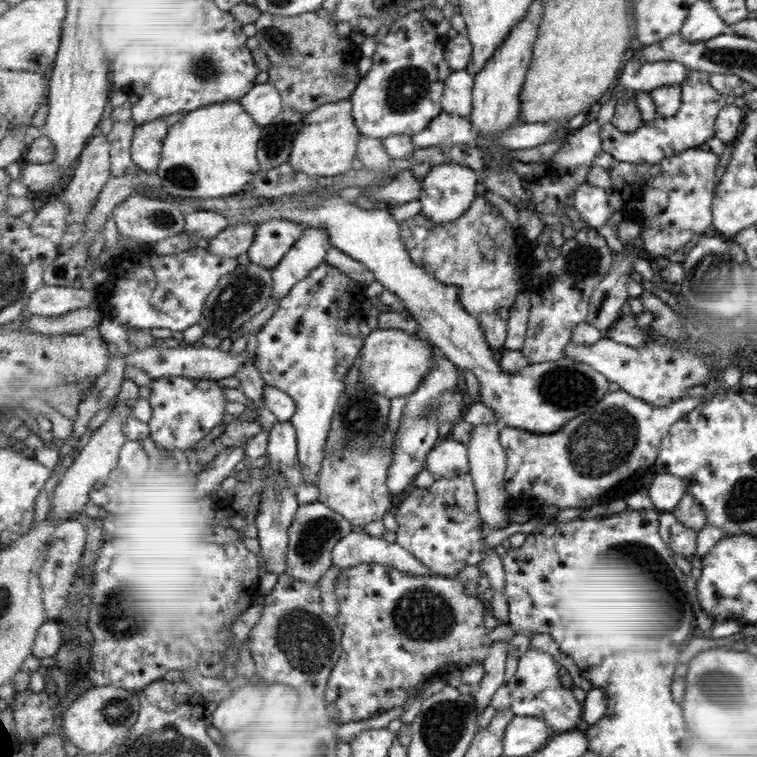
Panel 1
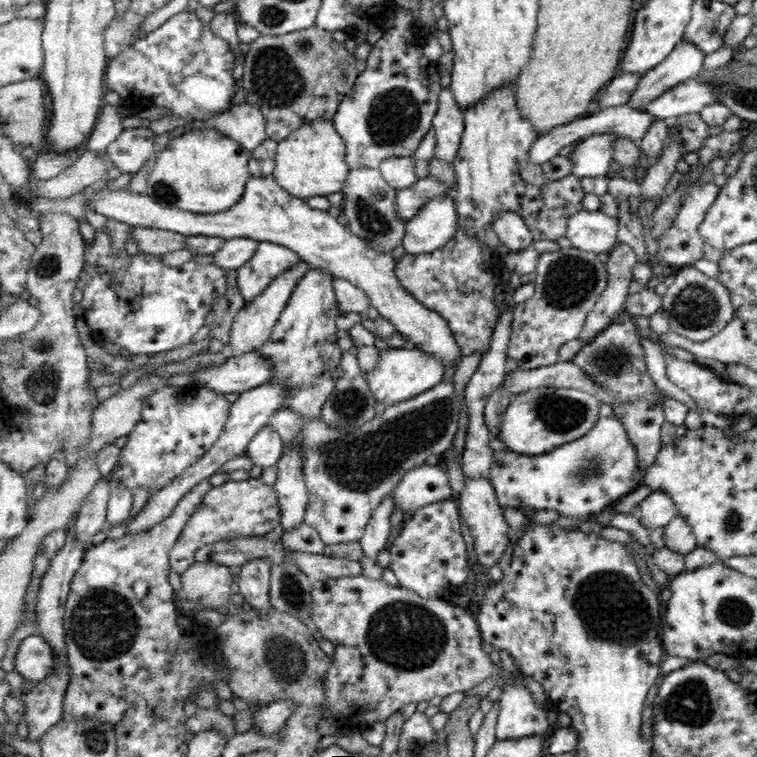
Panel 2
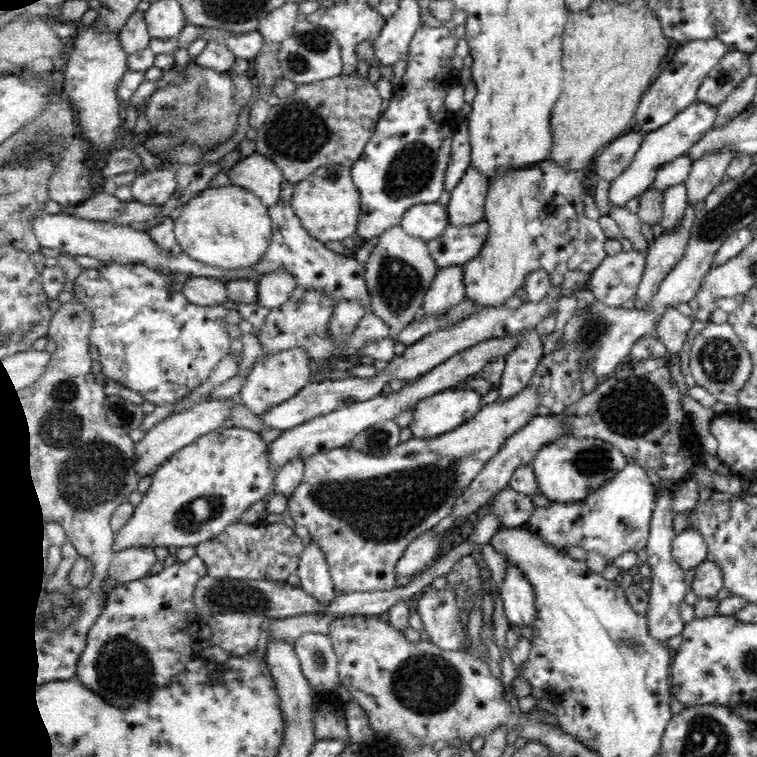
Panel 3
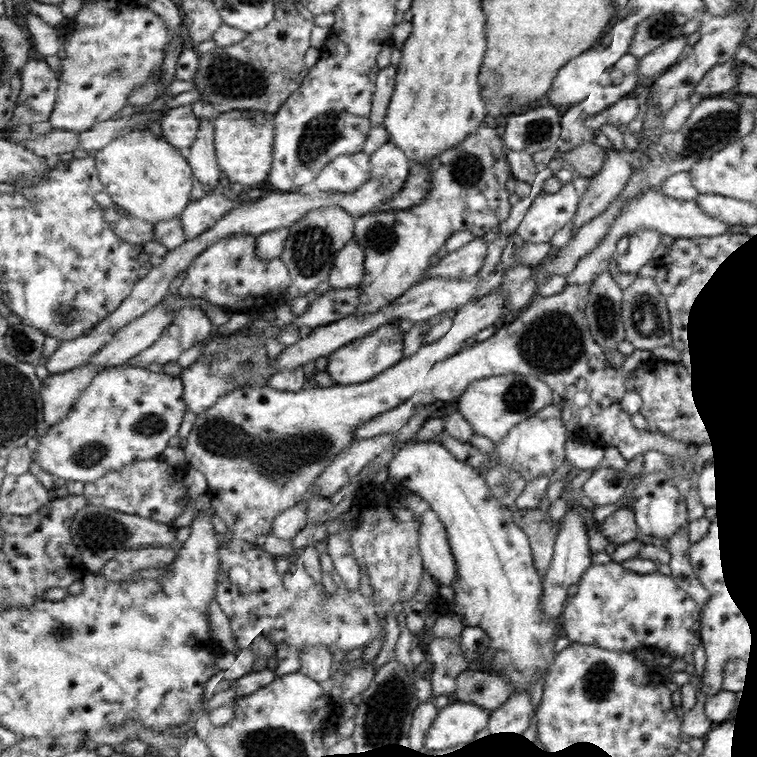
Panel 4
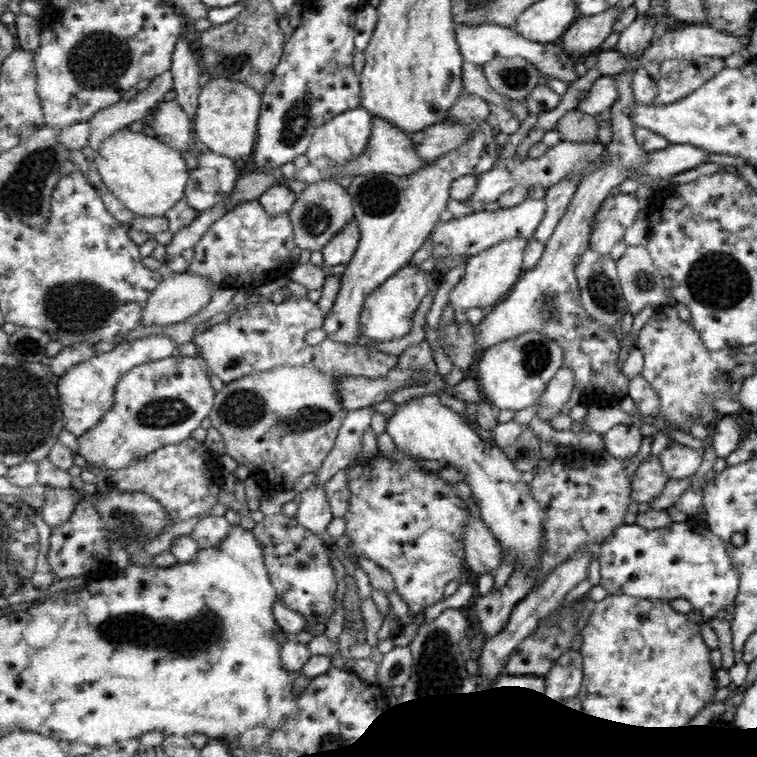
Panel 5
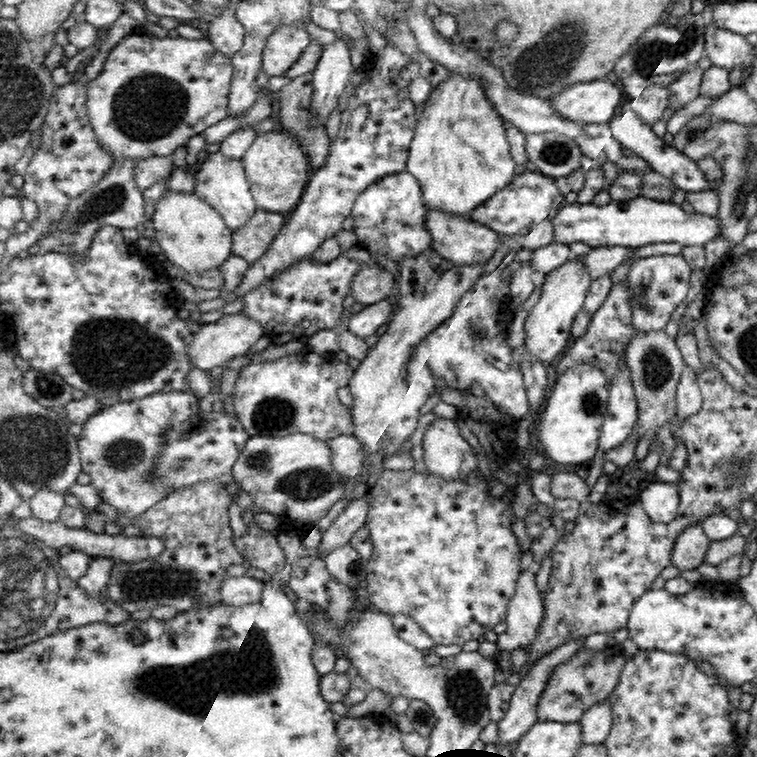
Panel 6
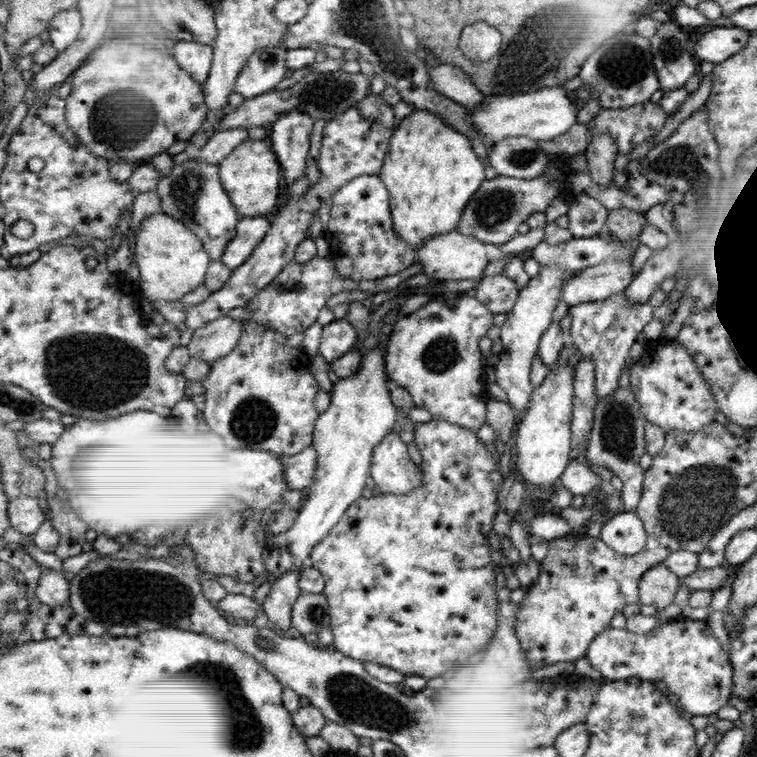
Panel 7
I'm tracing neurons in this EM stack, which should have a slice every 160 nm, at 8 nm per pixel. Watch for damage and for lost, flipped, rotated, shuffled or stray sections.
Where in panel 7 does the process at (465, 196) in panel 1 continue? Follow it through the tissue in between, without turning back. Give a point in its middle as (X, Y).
(337, 340)

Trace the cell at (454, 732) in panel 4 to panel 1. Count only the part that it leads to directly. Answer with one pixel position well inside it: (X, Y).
(525, 736)

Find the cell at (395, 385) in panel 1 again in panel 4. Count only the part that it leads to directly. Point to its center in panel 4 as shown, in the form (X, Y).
(367, 358)

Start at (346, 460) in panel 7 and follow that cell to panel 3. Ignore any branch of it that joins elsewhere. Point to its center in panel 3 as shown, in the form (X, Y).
(536, 214)

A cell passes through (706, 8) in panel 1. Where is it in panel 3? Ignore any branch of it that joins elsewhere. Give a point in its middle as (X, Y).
(661, 146)

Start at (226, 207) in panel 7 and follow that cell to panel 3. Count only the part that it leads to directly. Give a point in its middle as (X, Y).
(259, 174)

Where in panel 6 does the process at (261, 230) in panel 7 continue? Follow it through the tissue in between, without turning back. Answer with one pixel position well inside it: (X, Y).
(252, 242)

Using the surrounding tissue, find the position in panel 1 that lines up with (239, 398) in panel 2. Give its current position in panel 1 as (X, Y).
(253, 381)

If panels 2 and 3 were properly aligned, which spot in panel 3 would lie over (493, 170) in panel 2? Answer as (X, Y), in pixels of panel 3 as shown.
(514, 217)

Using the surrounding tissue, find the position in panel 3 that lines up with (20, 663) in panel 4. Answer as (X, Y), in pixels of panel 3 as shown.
(138, 734)

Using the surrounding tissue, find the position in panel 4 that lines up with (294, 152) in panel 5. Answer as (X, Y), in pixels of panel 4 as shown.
(302, 186)

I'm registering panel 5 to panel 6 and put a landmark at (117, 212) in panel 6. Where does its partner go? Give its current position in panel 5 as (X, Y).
(73, 169)

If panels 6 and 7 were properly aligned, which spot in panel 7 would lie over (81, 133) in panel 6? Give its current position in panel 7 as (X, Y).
(56, 146)

